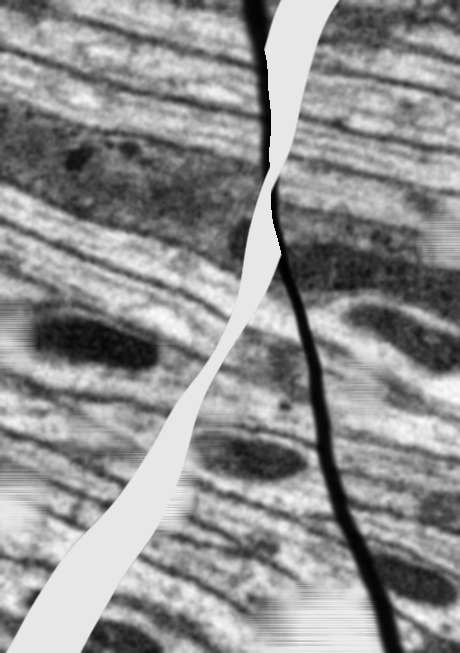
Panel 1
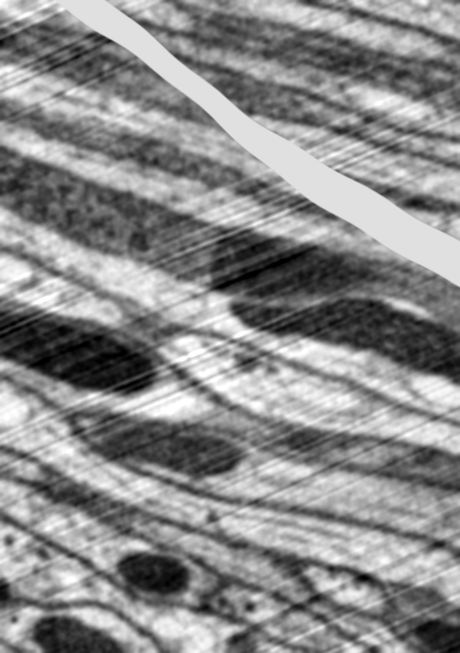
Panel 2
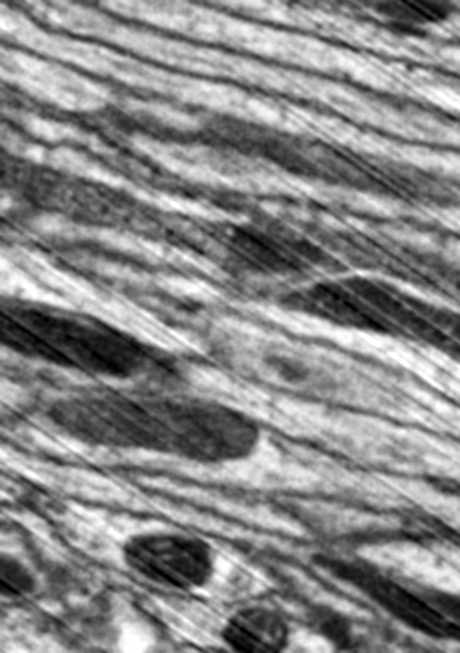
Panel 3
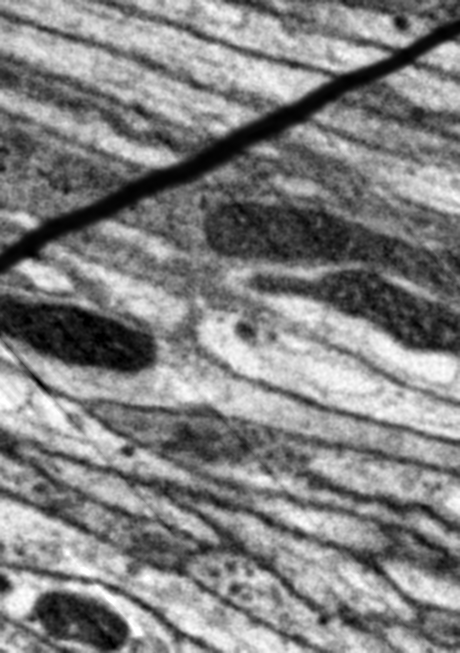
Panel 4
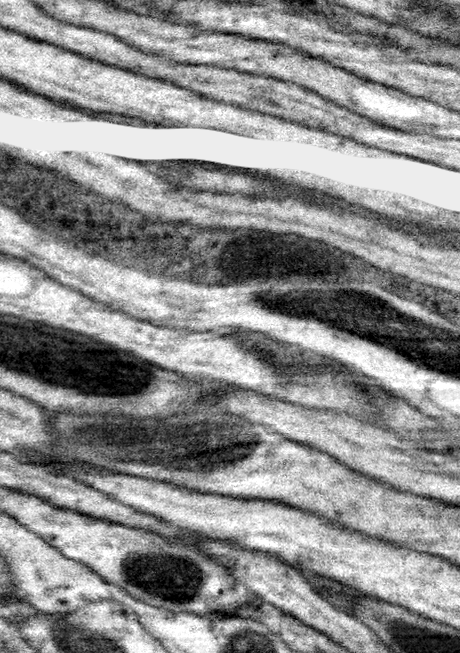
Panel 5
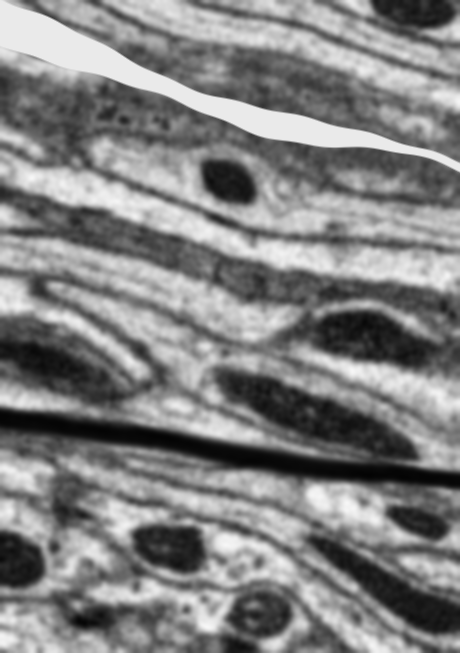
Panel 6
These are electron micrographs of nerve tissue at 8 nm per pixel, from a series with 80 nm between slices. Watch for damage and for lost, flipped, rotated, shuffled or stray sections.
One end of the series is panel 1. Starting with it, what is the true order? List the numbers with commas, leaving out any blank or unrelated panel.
1, 4, 2, 5, 3, 6

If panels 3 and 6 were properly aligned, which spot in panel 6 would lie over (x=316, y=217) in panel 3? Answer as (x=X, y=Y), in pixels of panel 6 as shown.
(x=311, y=244)

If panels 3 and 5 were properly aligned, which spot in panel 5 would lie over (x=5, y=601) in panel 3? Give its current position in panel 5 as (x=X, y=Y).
(x=2, y=615)

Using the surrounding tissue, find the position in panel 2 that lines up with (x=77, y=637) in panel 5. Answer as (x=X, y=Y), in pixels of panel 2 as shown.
(x=70, y=638)

